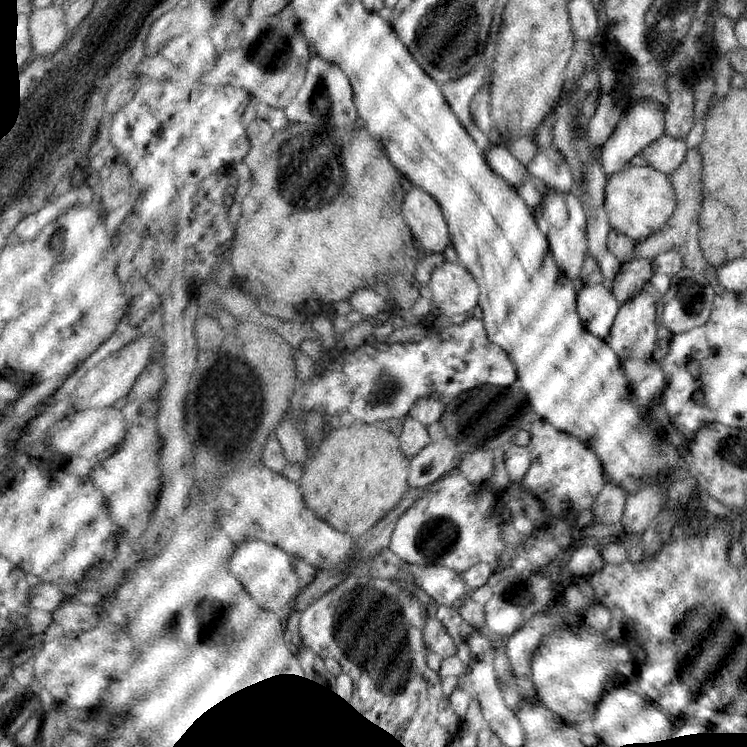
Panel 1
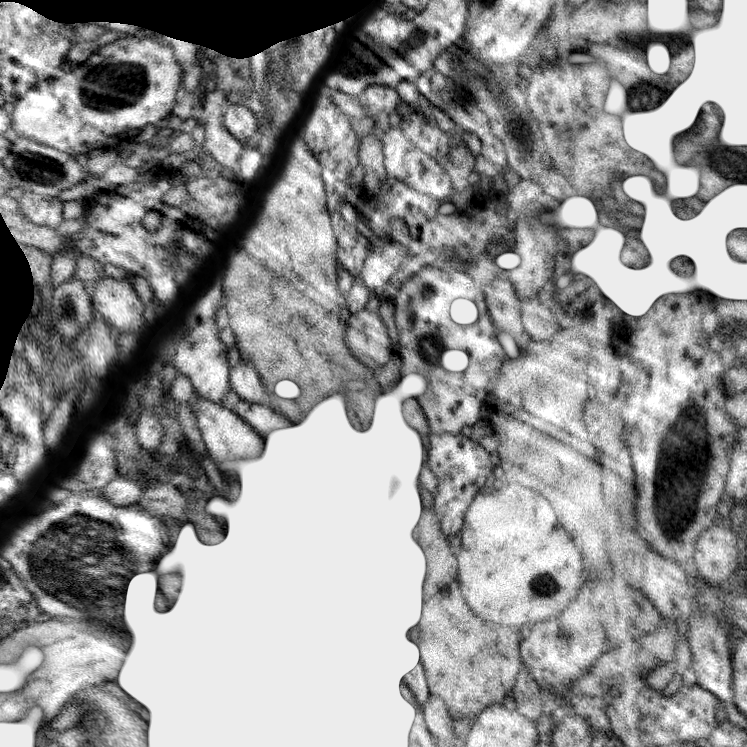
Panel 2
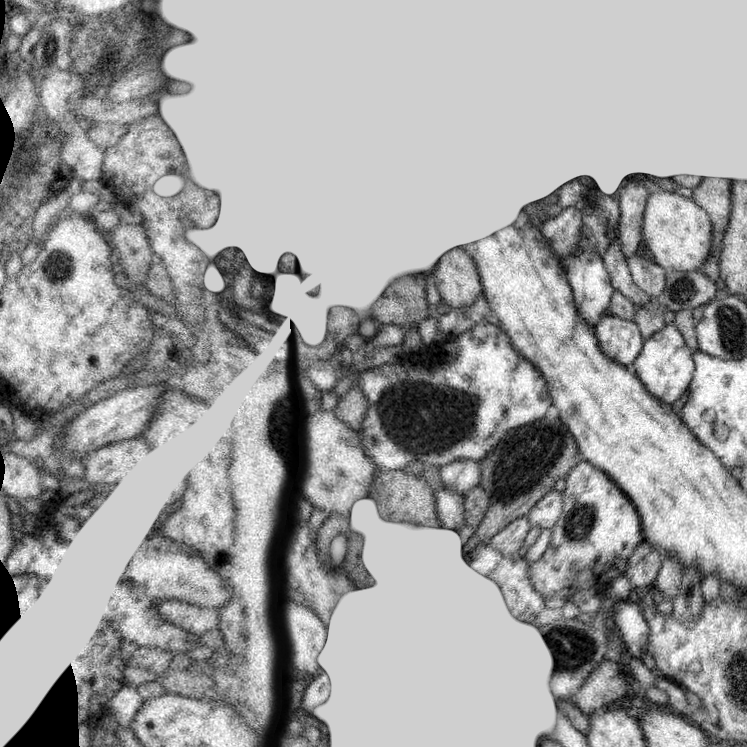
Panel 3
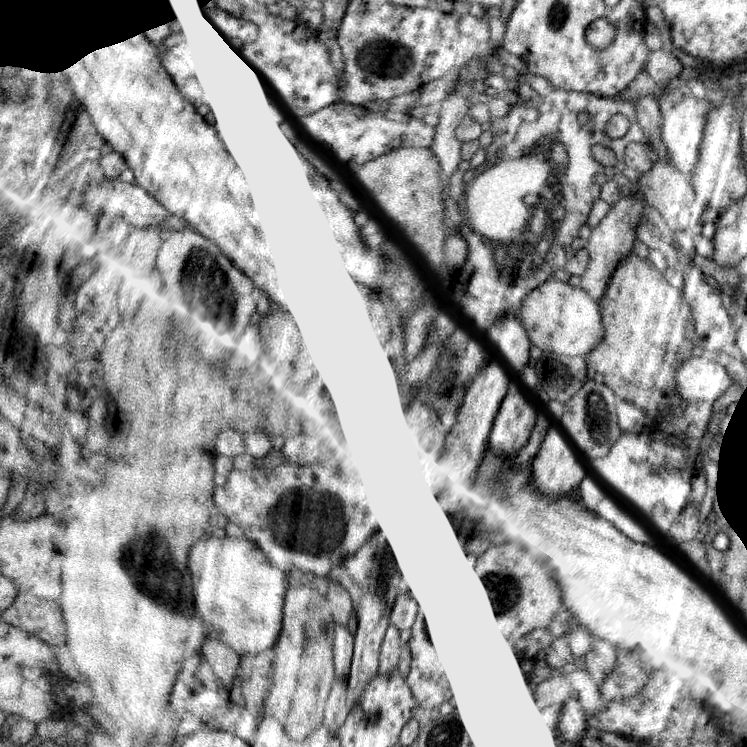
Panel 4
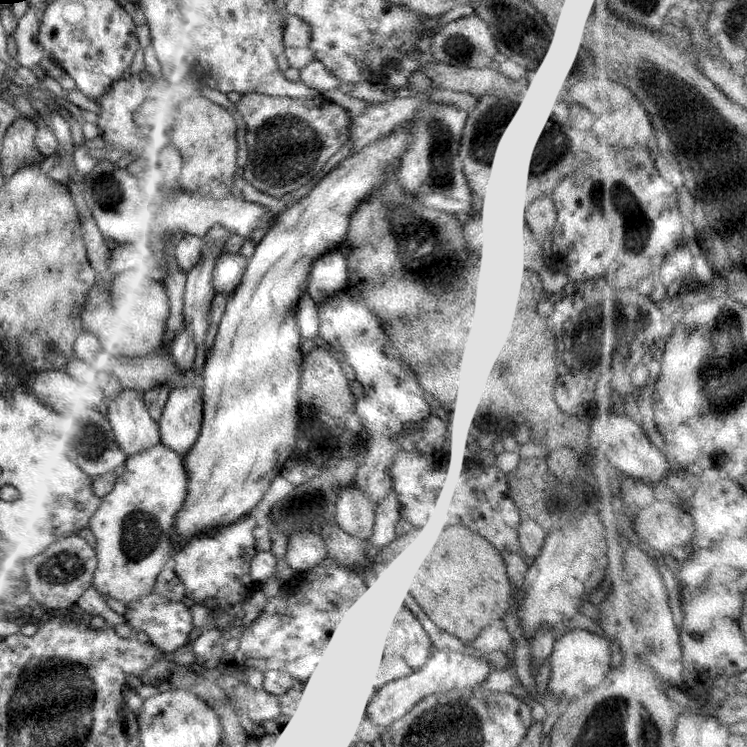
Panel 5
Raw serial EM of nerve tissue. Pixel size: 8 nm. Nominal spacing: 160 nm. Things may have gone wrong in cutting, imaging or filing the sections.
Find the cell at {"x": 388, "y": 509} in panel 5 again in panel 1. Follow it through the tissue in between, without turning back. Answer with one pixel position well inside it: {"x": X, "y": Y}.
{"x": 416, "y": 439}

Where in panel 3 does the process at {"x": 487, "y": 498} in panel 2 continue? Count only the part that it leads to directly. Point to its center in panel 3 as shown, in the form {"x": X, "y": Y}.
{"x": 333, "y": 471}

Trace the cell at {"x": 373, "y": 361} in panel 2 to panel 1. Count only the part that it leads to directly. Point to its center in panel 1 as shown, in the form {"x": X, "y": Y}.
{"x": 456, "y": 292}

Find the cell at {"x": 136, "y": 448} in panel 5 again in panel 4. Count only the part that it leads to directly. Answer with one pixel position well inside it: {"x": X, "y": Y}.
{"x": 563, "y": 461}

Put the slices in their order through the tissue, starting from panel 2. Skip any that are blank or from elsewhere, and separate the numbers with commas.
2, 4, 3, 1, 5

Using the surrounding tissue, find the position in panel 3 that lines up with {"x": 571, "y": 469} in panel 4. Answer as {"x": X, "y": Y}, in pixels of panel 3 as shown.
{"x": 675, "y": 397}

